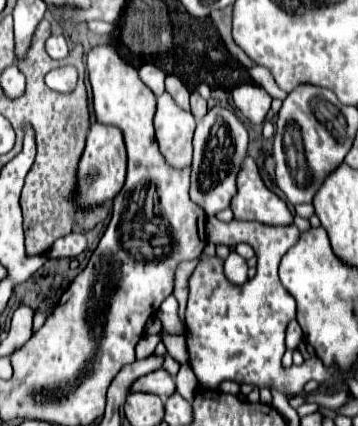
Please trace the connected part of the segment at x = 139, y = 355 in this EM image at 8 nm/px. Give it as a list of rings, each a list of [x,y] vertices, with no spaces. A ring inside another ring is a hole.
[[[143,335],[135,347],[136,359],[140,360],[153,354],[160,341],[161,335]]]

